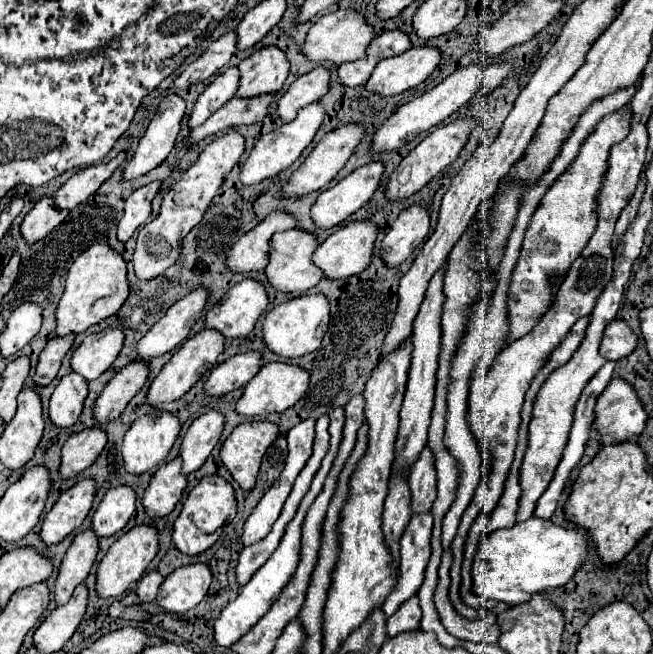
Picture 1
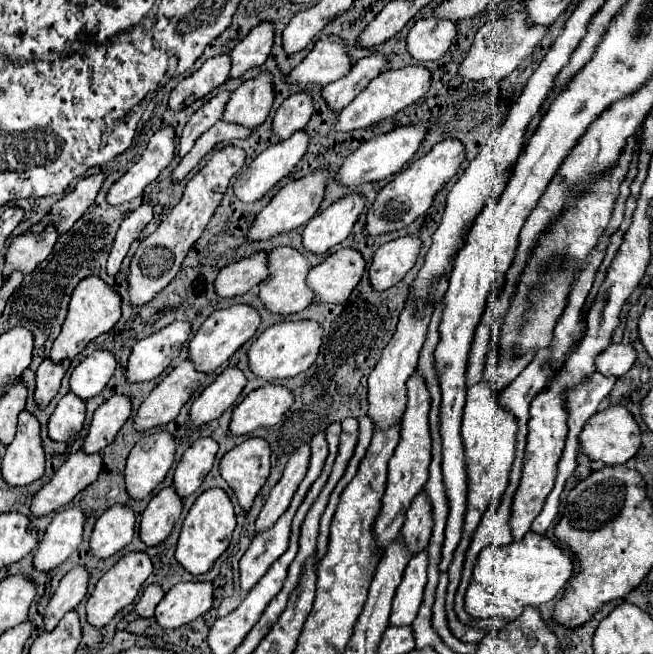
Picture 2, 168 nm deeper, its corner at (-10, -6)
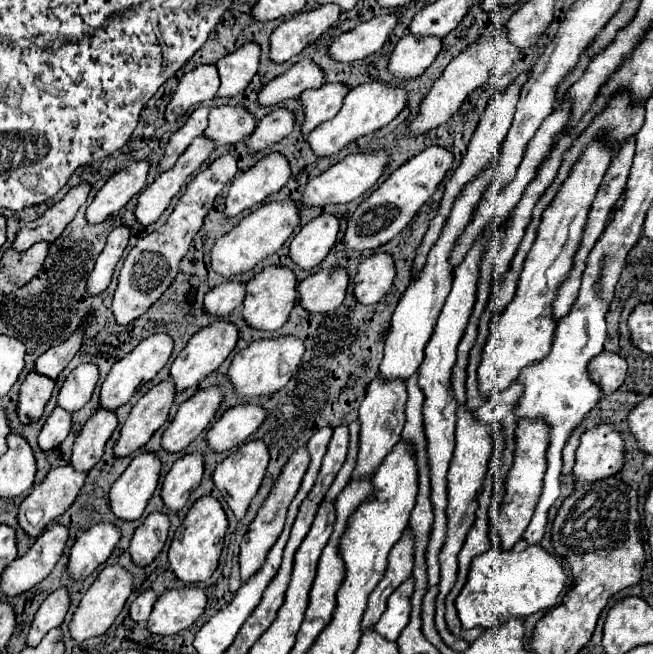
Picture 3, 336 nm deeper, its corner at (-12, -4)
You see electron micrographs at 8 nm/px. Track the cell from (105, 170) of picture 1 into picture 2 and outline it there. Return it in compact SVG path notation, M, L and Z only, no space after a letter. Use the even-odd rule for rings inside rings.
M94 174L88 178L82 178L72 192L68 192L64 198L60 198L52 206L50 214L40 224L32 226L32 232L40 232L50 220L56 220L56 228L60 234L70 230L74 226L74 222L90 208L90 204L98 196L104 180L106 180L106 174Z

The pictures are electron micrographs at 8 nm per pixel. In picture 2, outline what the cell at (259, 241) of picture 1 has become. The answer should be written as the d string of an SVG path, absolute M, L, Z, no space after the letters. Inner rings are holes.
M260 250L248 258L224 266L218 272L214 286L222 298L232 298L256 288L262 280L266 280L268 274L268 252Z

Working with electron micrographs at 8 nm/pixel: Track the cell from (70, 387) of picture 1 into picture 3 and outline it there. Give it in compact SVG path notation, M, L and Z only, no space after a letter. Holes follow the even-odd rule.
M54 408L54 412L46 418L46 422L38 434L40 450L48 452L64 442L64 438L70 432L70 418L72 416L68 412L62 412L62 408Z

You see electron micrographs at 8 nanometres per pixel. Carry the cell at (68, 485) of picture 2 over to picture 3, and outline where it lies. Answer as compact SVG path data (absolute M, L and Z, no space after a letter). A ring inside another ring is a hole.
M70 464L68 466L62 466L62 468L54 468L48 472L48 476L26 496L26 500L20 504L18 508L18 524L20 528L30 536L30 538L38 538L44 528L56 520L58 516L62 516L70 506L72 502L76 500L84 480L86 480L86 472L76 472Z

